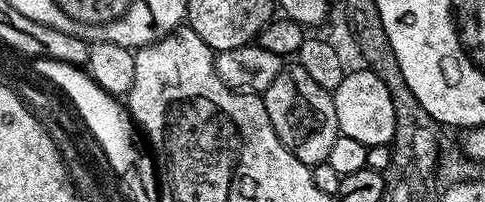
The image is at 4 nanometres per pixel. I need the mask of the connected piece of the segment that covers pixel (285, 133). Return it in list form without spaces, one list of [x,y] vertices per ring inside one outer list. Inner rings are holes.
[[[292,62],[279,72],[262,95],[266,114],[270,114],[270,122],[281,142],[304,164],[315,166],[325,163],[330,146],[334,146],[340,135],[332,93],[318,86],[318,82],[314,82],[314,78],[302,70],[299,62]]]

